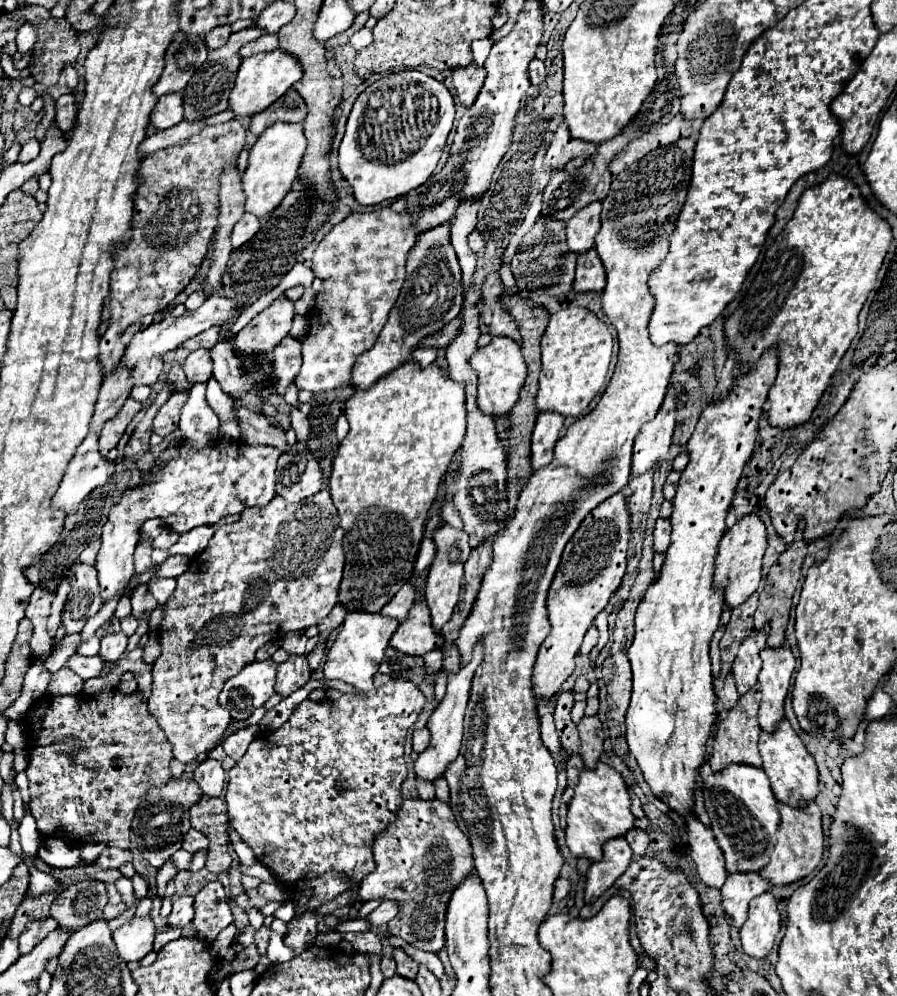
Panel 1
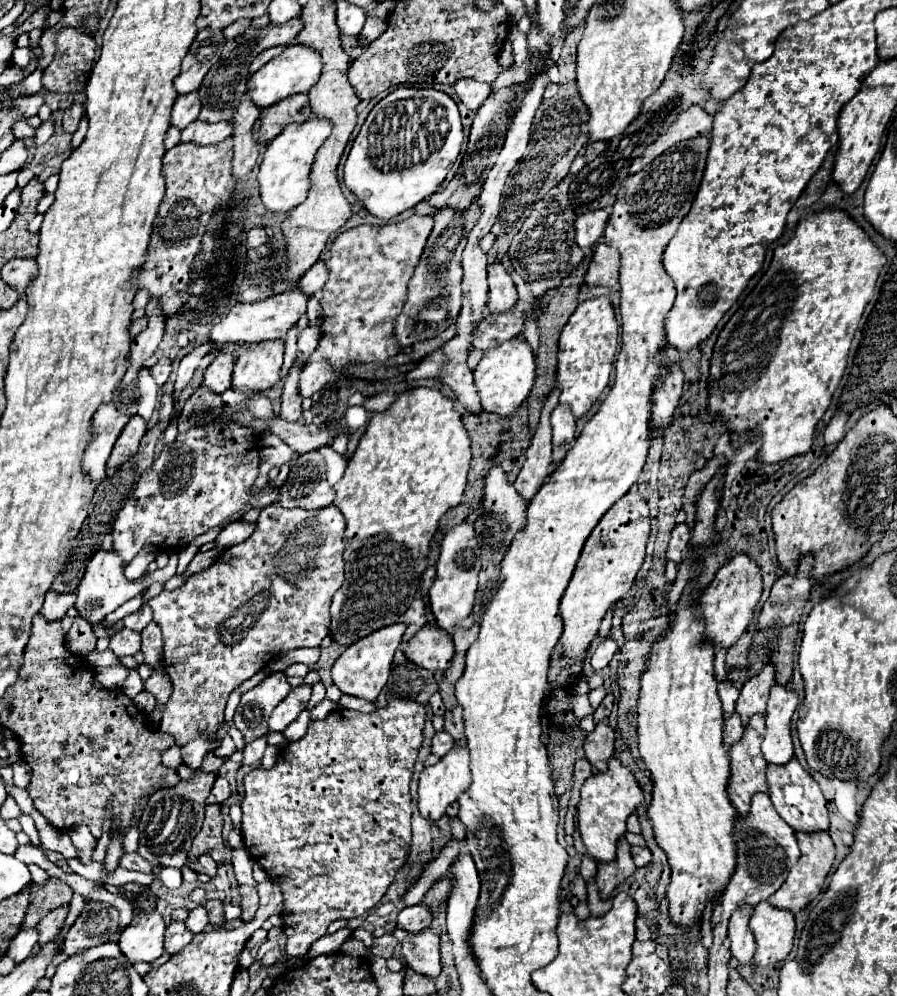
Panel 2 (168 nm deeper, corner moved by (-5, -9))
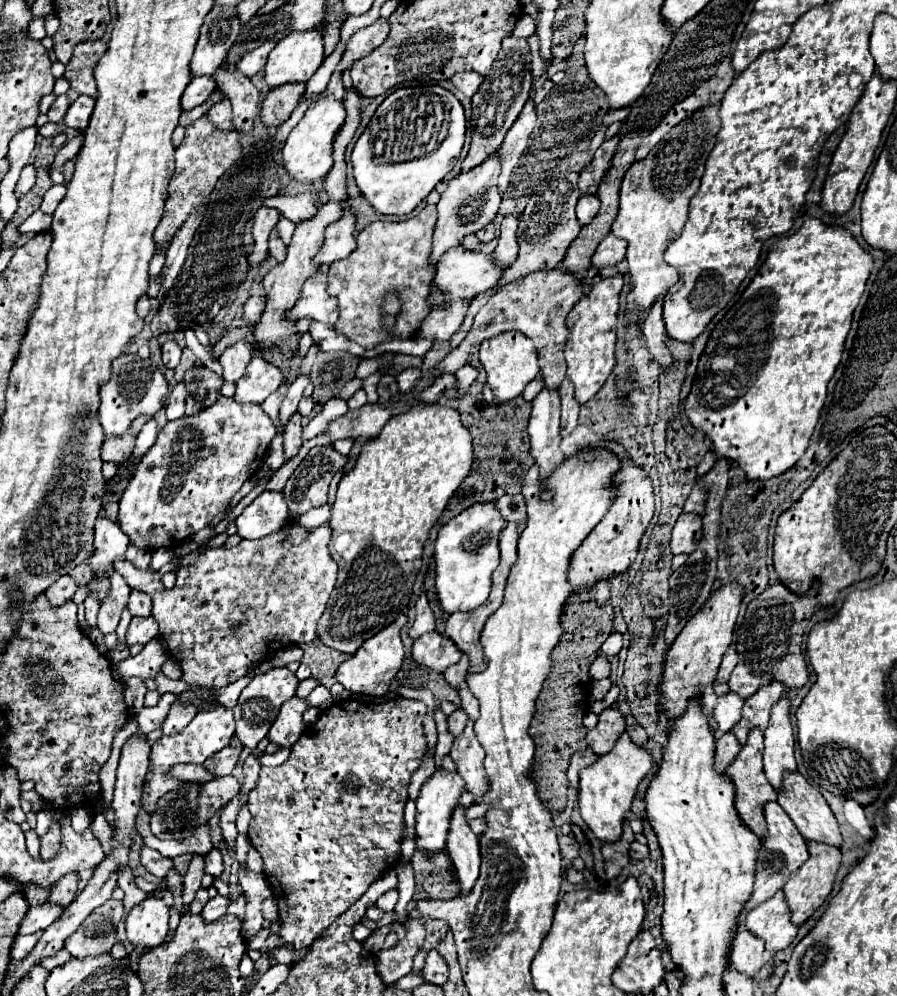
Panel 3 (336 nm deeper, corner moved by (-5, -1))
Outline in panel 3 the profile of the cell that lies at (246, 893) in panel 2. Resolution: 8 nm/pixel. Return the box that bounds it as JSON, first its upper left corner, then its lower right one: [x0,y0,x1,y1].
[262,898,279,922]

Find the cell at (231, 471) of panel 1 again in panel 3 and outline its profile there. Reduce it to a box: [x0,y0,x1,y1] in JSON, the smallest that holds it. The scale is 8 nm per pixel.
[118,396,276,550]

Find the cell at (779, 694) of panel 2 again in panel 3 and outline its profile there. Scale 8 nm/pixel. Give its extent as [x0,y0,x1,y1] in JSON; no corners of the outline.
[764,698,796,792]

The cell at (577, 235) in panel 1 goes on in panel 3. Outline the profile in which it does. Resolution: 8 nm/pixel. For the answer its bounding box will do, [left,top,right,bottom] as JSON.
[576,194,600,226]

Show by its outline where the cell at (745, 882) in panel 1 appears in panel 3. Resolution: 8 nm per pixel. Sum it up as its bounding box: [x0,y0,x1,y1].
[730,930,766,978]

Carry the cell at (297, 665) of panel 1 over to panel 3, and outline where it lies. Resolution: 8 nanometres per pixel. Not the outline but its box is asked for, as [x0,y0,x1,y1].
[268,696,308,748]

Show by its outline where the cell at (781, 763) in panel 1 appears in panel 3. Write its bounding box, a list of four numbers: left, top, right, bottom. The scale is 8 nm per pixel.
[778,772,842,848]

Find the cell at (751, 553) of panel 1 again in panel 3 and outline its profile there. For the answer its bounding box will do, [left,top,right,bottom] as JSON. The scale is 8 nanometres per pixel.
[660,582,742,730]

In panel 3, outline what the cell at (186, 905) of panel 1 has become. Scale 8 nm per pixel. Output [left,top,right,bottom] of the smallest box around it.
[202,894,230,920]

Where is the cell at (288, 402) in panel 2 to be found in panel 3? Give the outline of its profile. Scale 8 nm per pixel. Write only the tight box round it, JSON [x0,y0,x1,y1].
[284,412,302,462]

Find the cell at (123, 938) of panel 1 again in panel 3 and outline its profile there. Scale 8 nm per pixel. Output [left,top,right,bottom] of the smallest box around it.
[126,896,168,946]

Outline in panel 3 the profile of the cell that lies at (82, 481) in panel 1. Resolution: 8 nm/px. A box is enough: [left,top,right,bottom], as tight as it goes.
[100,352,168,434]

